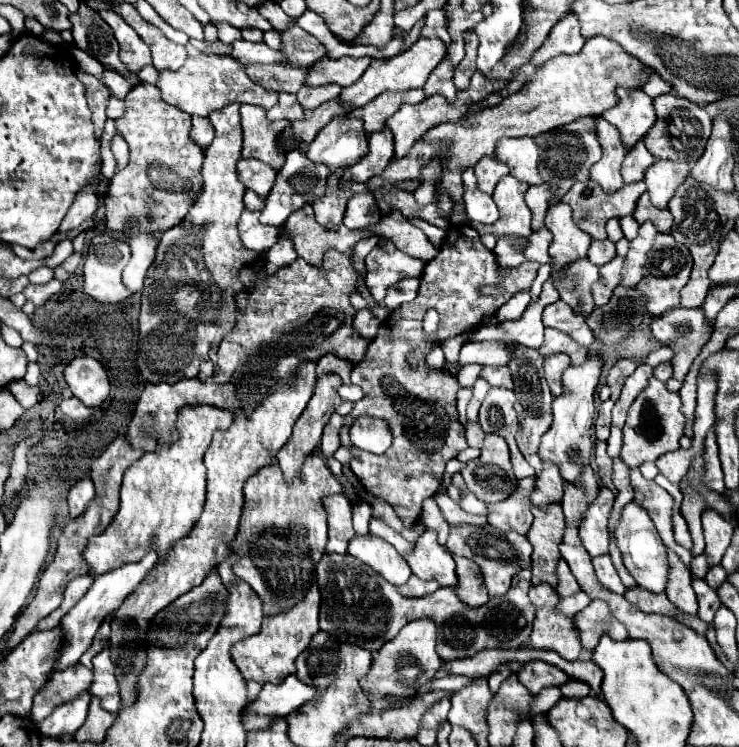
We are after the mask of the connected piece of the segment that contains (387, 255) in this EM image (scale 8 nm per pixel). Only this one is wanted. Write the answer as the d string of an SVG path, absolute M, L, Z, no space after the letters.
M375 248L367 256L365 264L367 264L365 282L379 305L383 304L387 288L393 282L401 280L403 276L421 276L423 266L425 266L421 260L413 260L411 256L407 256L401 250L387 252L383 248Z

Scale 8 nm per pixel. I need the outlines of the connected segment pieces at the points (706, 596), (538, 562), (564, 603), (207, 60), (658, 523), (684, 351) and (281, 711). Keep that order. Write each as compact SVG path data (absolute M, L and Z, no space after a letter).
M693 580L693 590L695 590L697 602L699 602L699 612L697 612L697 616L699 616L701 620L705 620L707 624L711 624L715 612L717 612L719 606L721 606L721 600L719 600L717 592L711 590L705 580Z
M549 504L545 510L533 506L533 516L535 516L533 526L531 526L531 530L527 532L527 538L529 538L529 542L533 544L533 568L531 568L533 580L531 580L531 582L533 582L533 586L547 582L547 584L551 584L551 586L555 588L555 584L557 584L555 568L557 568L559 558L561 558L559 544L561 544L561 540L563 540L565 516L563 516L563 512L561 512L561 504Z
M577 592L577 594L569 596L569 598L563 598L563 600L559 602L559 610L561 610L563 614L575 616L575 614L581 612L589 602L591 602L591 598L585 596L585 592Z
M189 43L185 45L188 53L185 64L171 72L171 70L161 70L157 88L161 90L163 98L167 104L173 104L181 110L185 110L191 116L209 116L215 110L221 110L227 104L241 102L241 104L255 104L265 110L273 108L277 104L277 94L273 90L265 90L263 86L255 84L253 80L247 78L245 66L239 64L231 56L205 56Z
M635 468L631 470L631 486L635 492L633 502L639 504L641 508L647 510L647 514L651 516L663 544L673 550L687 566L691 562L691 554L687 550L683 550L675 540L673 540L673 526L671 526L671 512L673 512L673 498L669 492L665 492L661 486L657 486L655 482L649 482L641 476L641 472Z
M673 308L673 310L665 312L663 316L659 316L659 318L655 318L655 320L651 322L651 332L653 332L653 336L655 336L661 344L675 348L675 358L672 359L671 365L673 368L673 378L679 382L685 380L691 365L700 354L703 344L711 338L711 334L713 334L713 322L715 322L715 320L709 320L709 318L705 316L703 308L693 308L693 310Z
M287 676L281 684L265 684L255 702L245 708L243 724L247 730L265 730L275 716L287 716L305 704L309 696L313 696L313 688L297 680L297 676Z

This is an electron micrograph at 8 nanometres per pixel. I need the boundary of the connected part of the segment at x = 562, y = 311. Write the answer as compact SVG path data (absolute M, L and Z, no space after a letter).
M563 300L545 306L543 324L545 324L545 328L557 328L557 330L569 334L577 344L581 344L585 348L589 348L595 340L591 328L585 322L585 316L573 312L573 308L569 308L569 304L565 304Z

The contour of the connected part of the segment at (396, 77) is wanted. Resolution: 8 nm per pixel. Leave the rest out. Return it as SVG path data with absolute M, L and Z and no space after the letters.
M421 36L409 48L409 52L401 52L401 54L397 54L393 58L387 58L387 60L373 60L371 66L361 76L361 80L357 80L357 84L351 84L351 86L343 88L341 100L351 104L351 108L359 108L359 106L365 106L367 102L371 102L373 98L377 98L383 92L401 92L401 90L409 90L409 88L423 88L429 74L445 58L445 52L447 52L447 46L445 46L443 40Z

